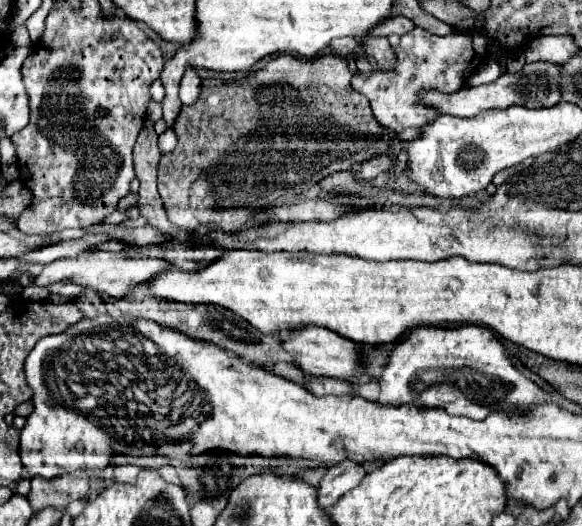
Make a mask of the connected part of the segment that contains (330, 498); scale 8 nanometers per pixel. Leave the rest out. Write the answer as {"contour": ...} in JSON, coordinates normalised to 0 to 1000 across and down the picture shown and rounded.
{"contour":[[[591,875],[581,886],[560,894],[546,920],[546,962],[564,970],[584,943],[601,935],[625,909],[625,890],[605,875]]]}

